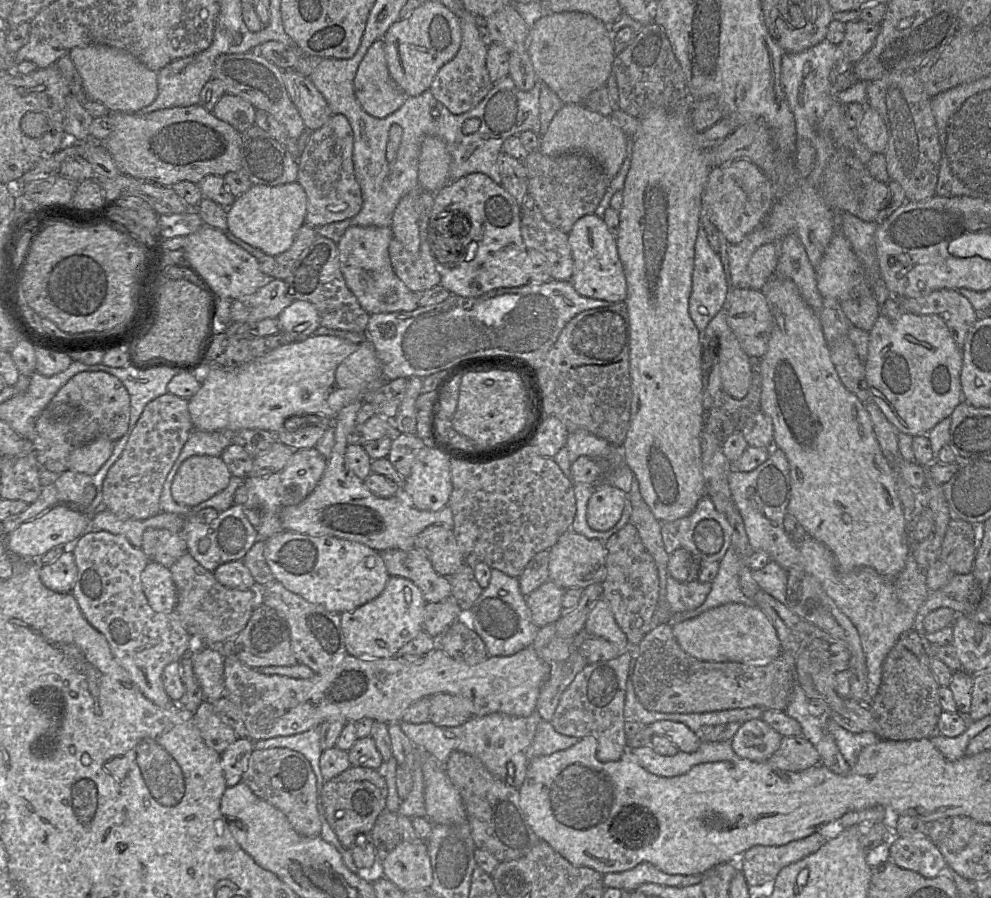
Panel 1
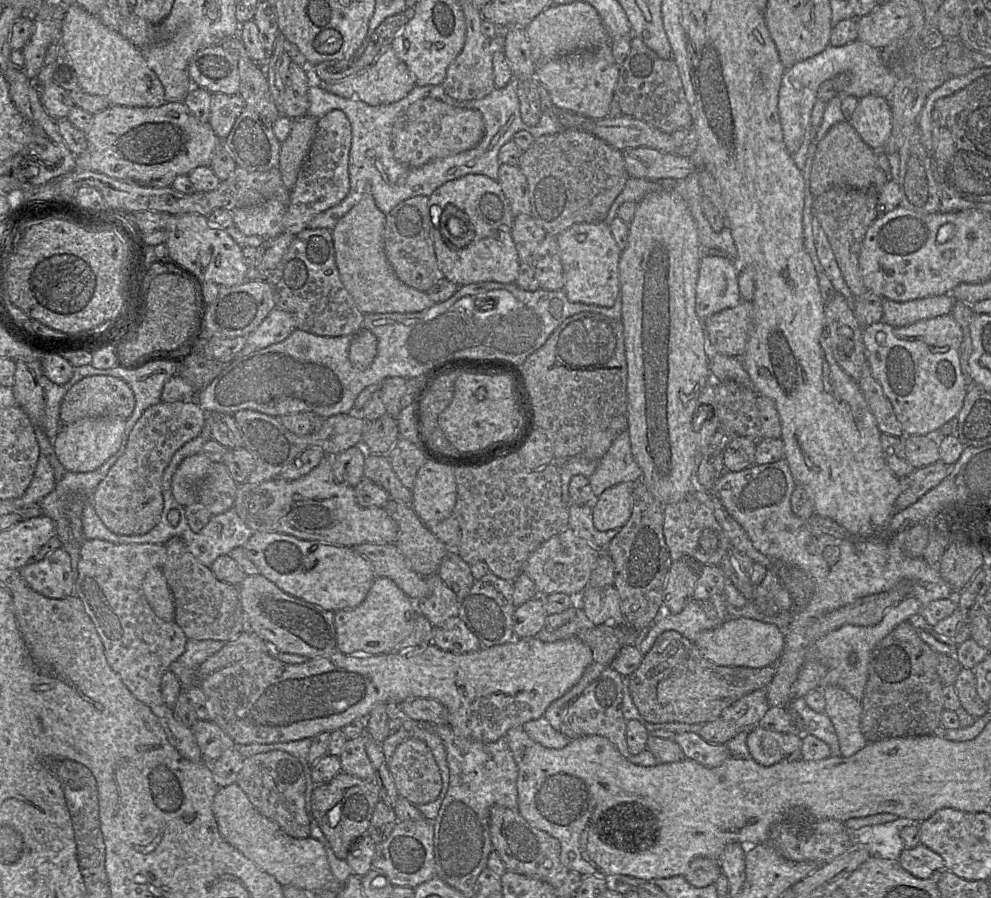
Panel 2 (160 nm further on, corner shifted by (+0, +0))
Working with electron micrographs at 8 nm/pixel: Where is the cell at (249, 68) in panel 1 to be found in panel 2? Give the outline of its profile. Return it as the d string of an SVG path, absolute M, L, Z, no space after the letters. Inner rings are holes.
M220 45L200 49L191 58L188 72L194 86L211 94L239 94L240 76L237 61Z

